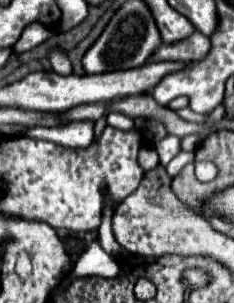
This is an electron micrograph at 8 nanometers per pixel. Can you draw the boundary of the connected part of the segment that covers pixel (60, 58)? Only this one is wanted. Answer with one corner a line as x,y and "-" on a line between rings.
56,46
56,48
50,48
48,60
50,60
52,70
54,70
56,74
66,76
66,74
72,72
72,64
70,64
70,60
68,60
68,54
66,54
62,48
58,48
58,46

